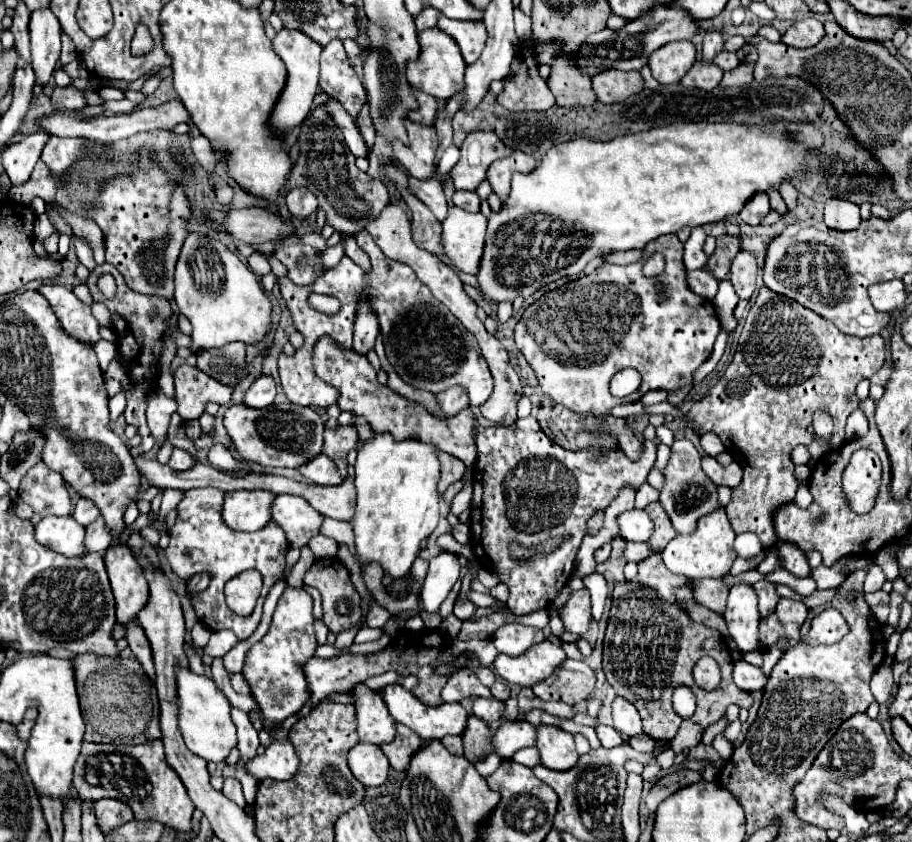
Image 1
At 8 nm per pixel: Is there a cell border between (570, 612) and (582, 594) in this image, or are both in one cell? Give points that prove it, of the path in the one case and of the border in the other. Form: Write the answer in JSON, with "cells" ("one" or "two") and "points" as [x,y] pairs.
{"cells":"one","points":[[571,602]]}

